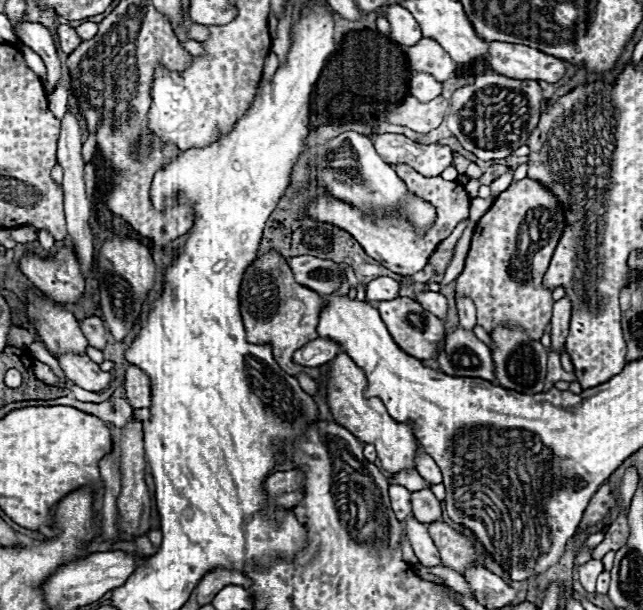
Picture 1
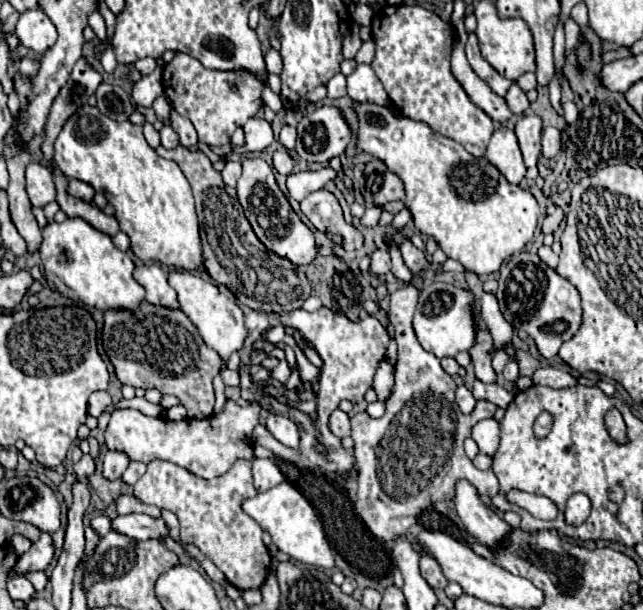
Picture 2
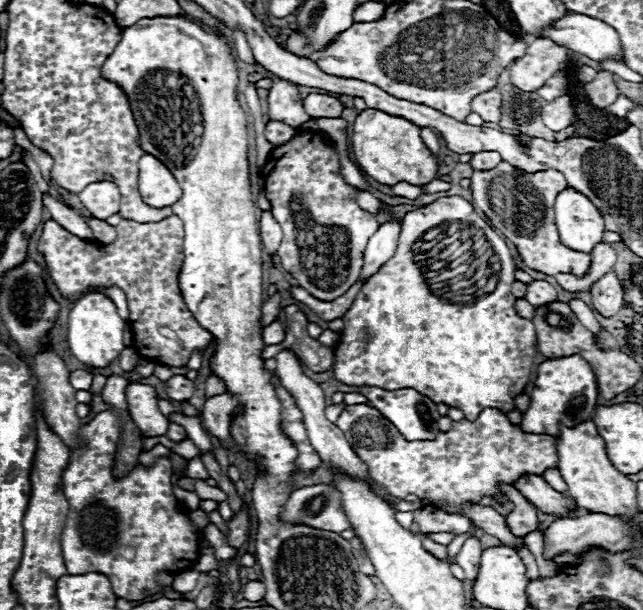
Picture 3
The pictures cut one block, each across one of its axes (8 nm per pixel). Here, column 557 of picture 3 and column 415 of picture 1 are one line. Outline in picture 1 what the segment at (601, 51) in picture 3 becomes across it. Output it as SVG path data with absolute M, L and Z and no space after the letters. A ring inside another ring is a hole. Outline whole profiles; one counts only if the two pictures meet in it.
M398 4L388 6L386 20L390 22L390 38L396 40L398 44L412 46L422 38L418 22L412 18L412 14L406 8L402 8Z

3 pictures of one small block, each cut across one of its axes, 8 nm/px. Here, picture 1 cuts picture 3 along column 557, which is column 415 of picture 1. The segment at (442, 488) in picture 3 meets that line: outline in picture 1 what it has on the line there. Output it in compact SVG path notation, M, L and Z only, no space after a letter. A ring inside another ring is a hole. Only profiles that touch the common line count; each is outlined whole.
M418 444L416 456L414 456L414 462L416 462L416 470L420 472L420 476L422 476L428 484L440 484L440 482L442 482L440 468L438 468L436 462L424 452L424 448L422 448L420 444Z

